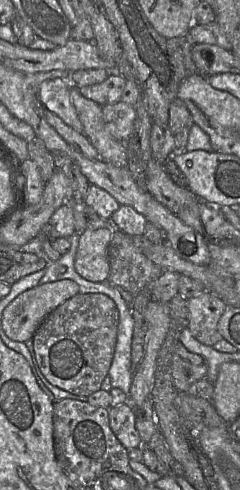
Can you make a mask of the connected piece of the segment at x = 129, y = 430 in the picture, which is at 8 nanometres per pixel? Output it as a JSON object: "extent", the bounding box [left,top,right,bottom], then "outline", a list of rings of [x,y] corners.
{"extent":[108,402,143,449],"outline":[[[129,402],[109,407],[108,414],[112,432],[126,449],[139,448],[143,445],[135,426],[135,409]]]}

